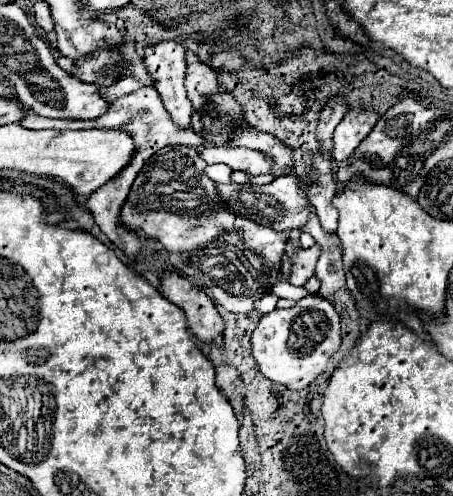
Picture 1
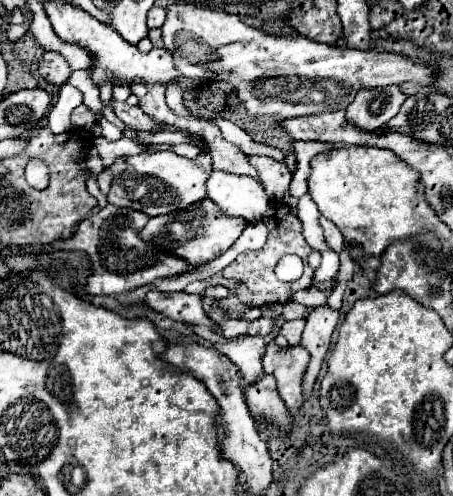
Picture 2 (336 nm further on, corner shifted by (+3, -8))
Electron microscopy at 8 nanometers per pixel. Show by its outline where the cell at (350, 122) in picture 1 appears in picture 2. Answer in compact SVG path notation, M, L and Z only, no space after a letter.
M396 86L364 88L346 108L346 120L364 132L374 132L384 126L402 106L406 96Z

